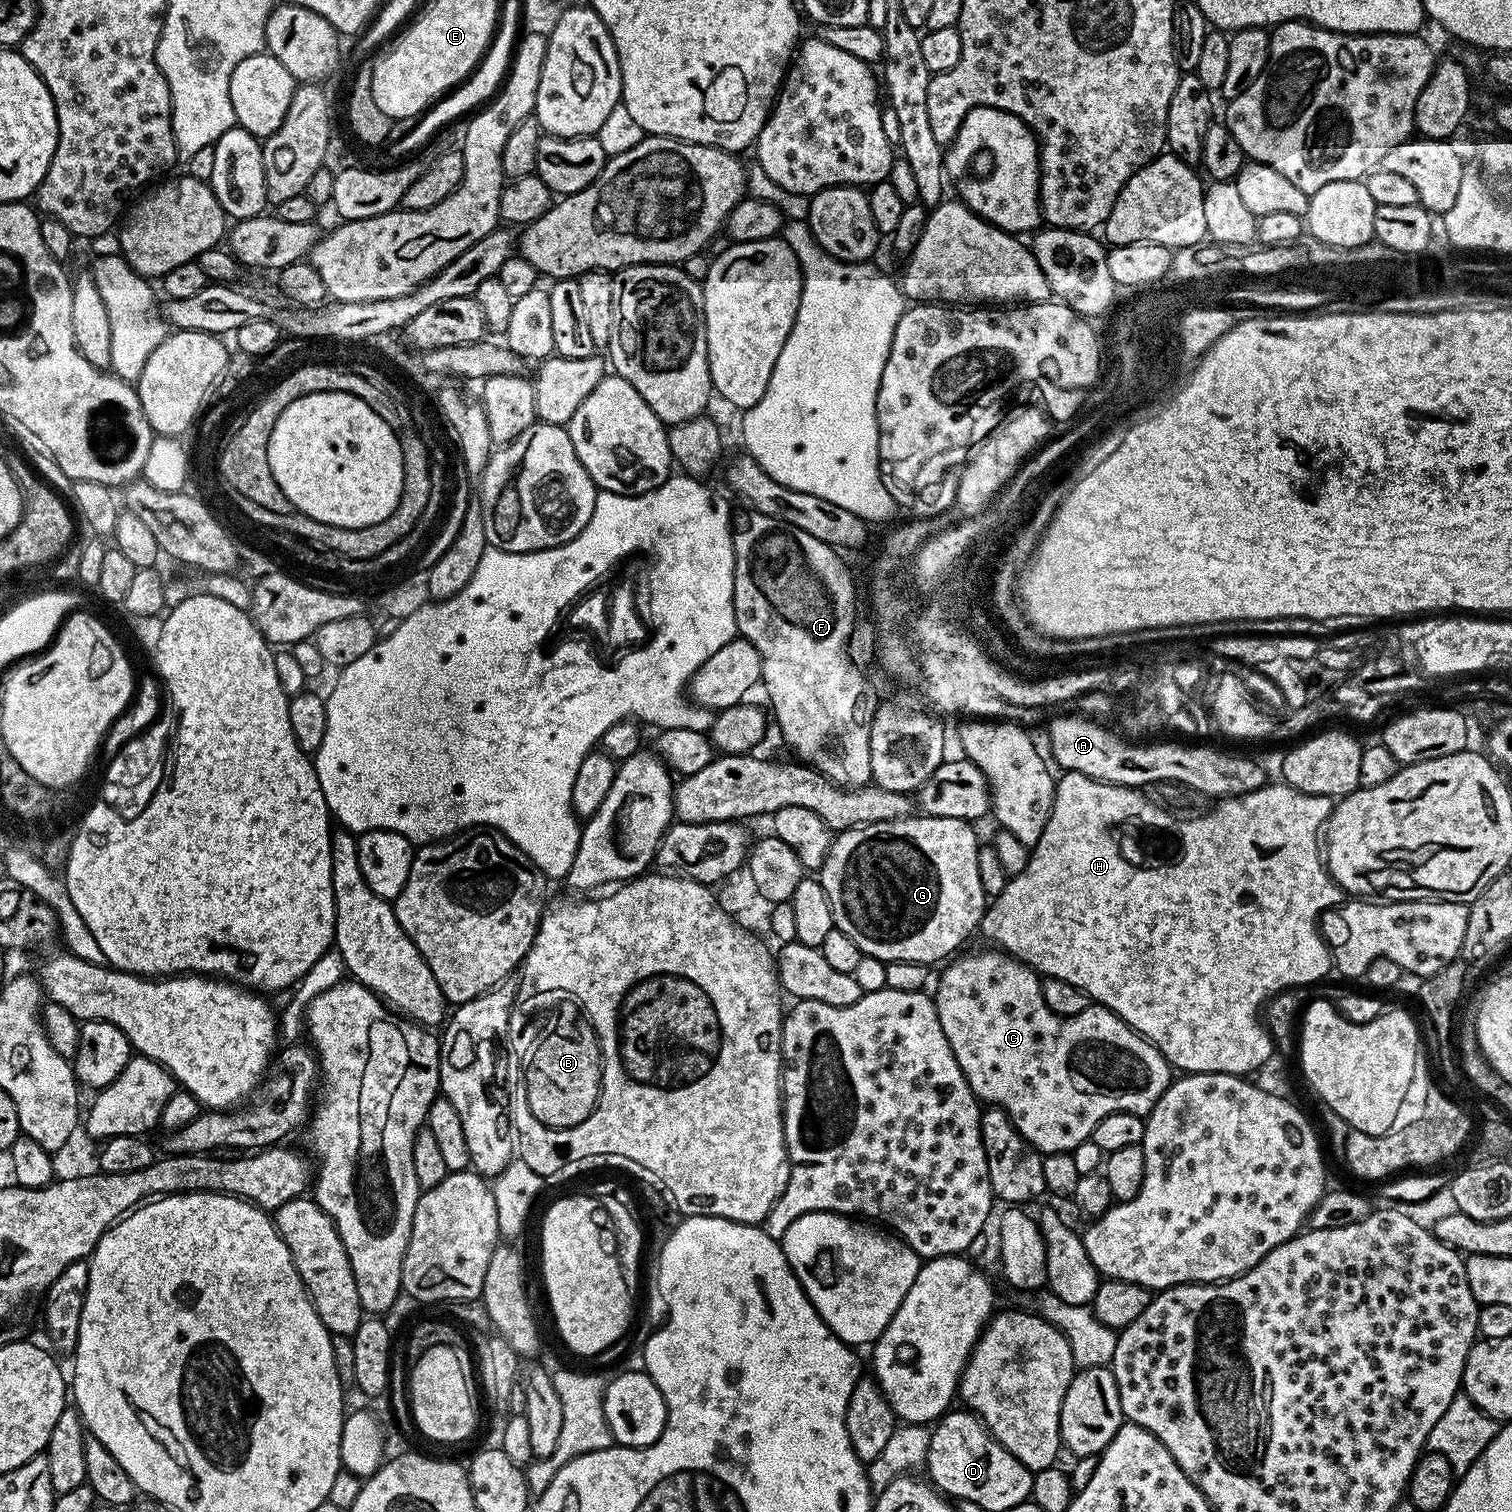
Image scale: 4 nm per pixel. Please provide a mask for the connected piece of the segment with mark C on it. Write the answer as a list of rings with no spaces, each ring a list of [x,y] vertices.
[[[988,951],[992,952],[968,952],[965,956],[957,955],[951,961],[953,964],[941,974],[940,981],[936,984],[936,992],[934,991],[938,1022],[942,1022],[942,1034],[946,1034],[946,1042],[950,1042],[950,1050],[954,1050],[954,1058],[958,1058],[958,1066],[977,1101],[1004,1111],[1012,1125],[1018,1130],[1018,1134],[1022,1134],[1024,1141],[1031,1144],[1041,1154],[1071,1153],[1072,1149],[1085,1143],[1091,1137],[1094,1126],[1098,1126],[1102,1118],[1115,1112],[1129,1112],[1135,1116],[1147,1117],[1152,1107],[1158,1102],[1158,1098],[1168,1089],[1174,1076],[1173,1069],[1164,1059],[1164,1055],[1140,1033],[1135,1032],[1125,1020],[1115,1016],[1109,1008],[1090,1006],[1077,1016],[1054,1014],[1050,1006],[1046,1006],[1046,998],[1042,998],[1041,977],[1033,968],[1029,968],[1027,964],[1023,964],[1022,961],[1006,952]]]

